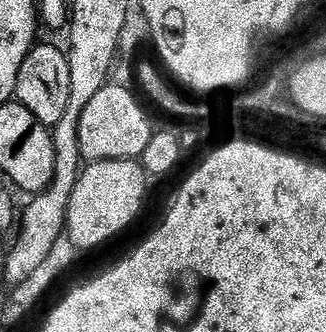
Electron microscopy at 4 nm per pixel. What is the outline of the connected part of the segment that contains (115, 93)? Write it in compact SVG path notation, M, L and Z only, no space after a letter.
M109 84L86 104L86 112L82 112L82 120L78 120L78 144L80 156L85 163L105 162L106 160L143 159L146 144L150 144L154 133L154 125L148 119L140 102L124 86Z

